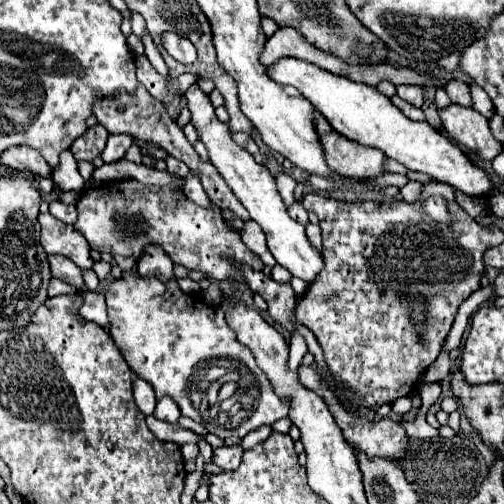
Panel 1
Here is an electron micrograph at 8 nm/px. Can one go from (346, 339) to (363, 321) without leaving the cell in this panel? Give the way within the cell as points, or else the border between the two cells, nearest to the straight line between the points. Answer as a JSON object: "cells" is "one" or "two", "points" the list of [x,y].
{"cells":"one","points":[[363,338]]}

